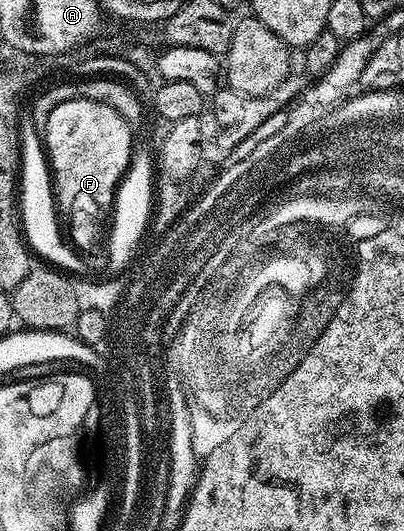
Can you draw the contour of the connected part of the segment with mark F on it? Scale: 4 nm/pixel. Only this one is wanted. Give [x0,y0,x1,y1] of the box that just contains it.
[42,99,133,252]

